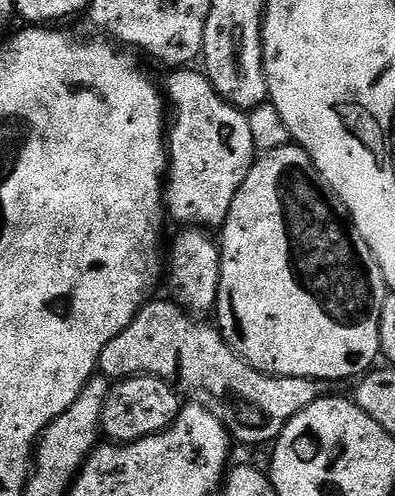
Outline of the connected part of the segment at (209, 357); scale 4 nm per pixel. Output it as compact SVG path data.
M151 299L142 305L136 318L132 318L132 322L128 322L128 326L124 326L124 330L120 330L120 334L116 334L116 338L112 338L108 346L104 346L104 354L100 354L98 359L97 371L111 382L127 380L130 376L155 376L177 386L183 393L199 392L202 396L211 396L215 400L213 403L220 409L226 427L230 429L231 437L237 443L239 440L242 444L258 444L254 446L273 445L284 426L288 426L288 422L292 422L292 418L296 418L300 410L308 410L312 402L327 395L327 381L270 376L267 372L252 367L226 345L226 339L213 323L205 324L202 320L205 319L195 318L173 299Z

